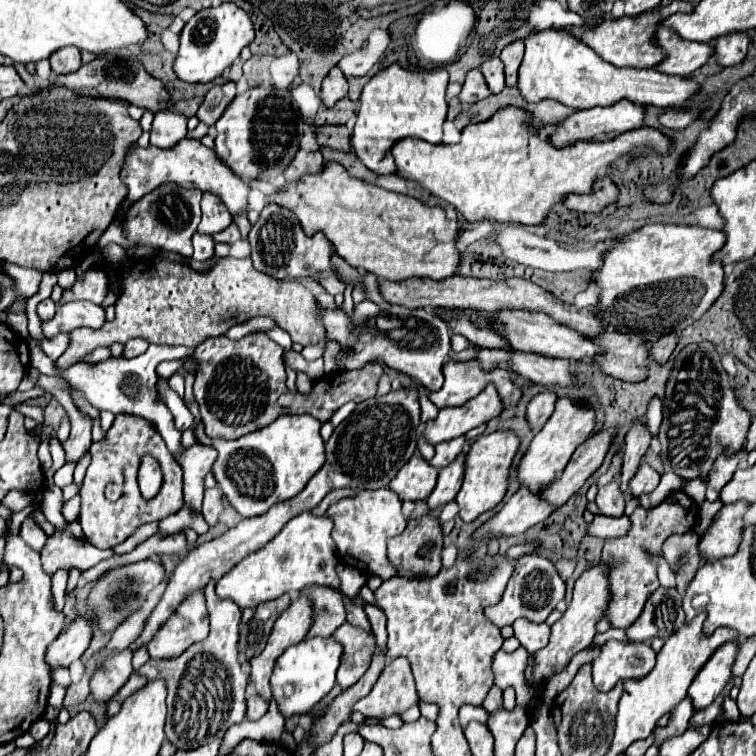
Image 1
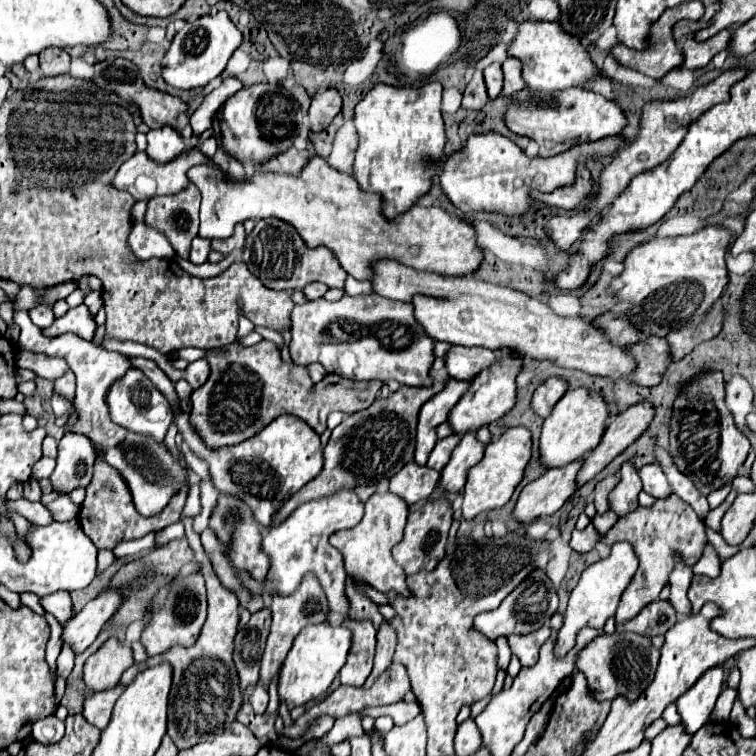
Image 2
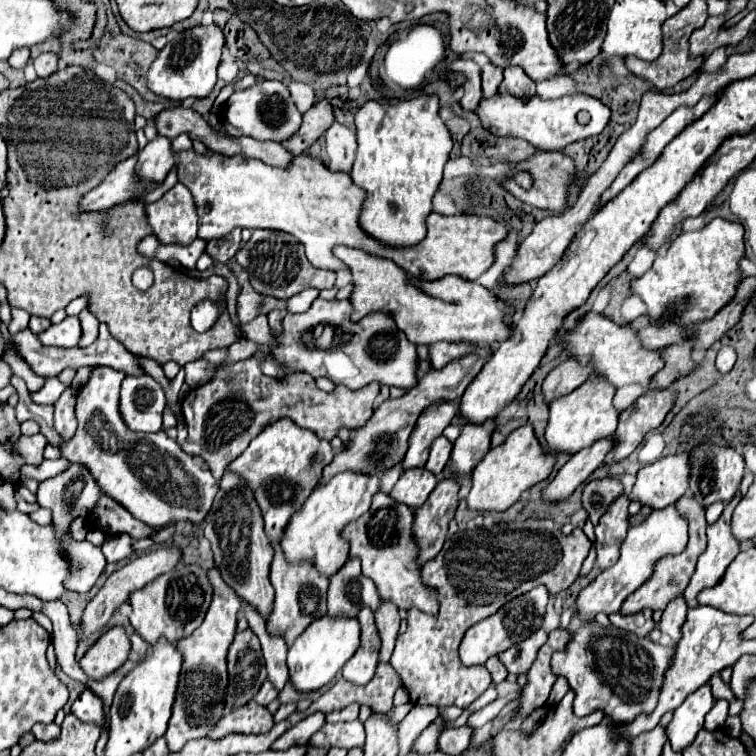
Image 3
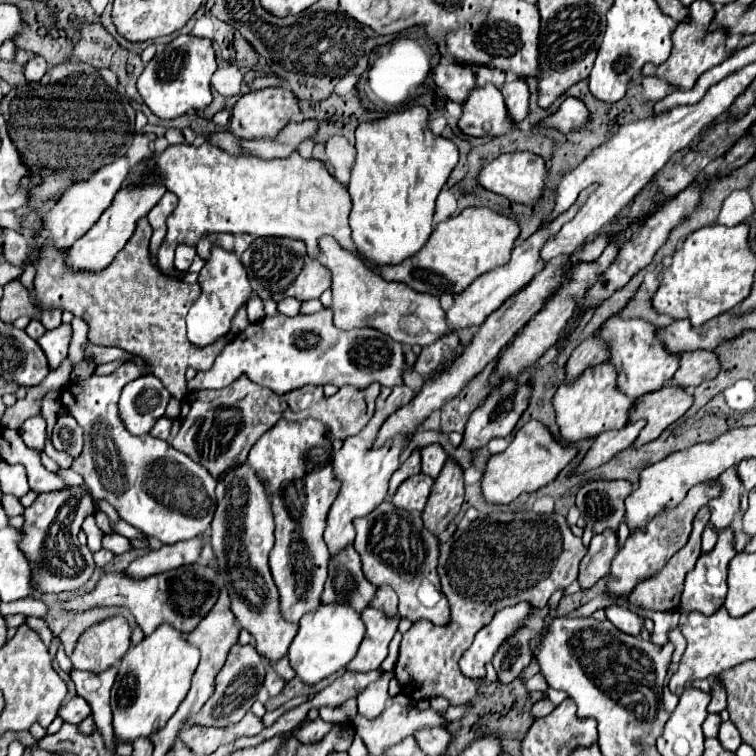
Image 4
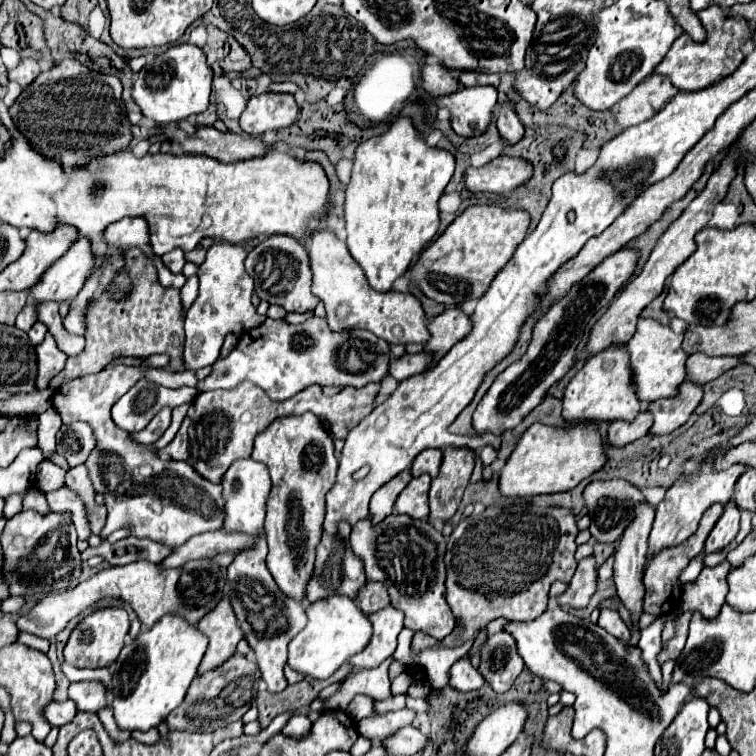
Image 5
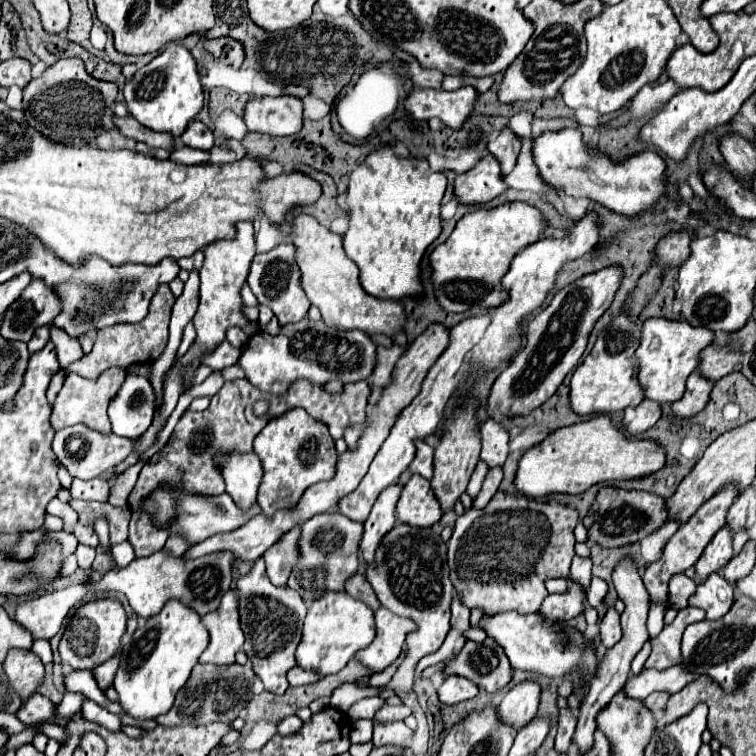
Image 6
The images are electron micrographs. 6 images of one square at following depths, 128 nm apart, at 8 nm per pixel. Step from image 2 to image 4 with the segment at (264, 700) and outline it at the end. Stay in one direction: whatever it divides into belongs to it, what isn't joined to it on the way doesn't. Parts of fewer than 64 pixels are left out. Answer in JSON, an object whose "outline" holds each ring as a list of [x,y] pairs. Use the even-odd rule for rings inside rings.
{"outline":[[[248,464],[230,468],[218,478],[216,488],[216,514],[212,520],[212,548],[218,556],[220,572],[224,576],[224,586],[232,600],[232,612],[238,624],[254,636],[258,654],[268,662],[264,686],[270,696],[276,696],[284,688],[284,680],[276,674],[270,662],[286,656],[290,642],[298,632],[298,624],[284,620],[280,612],[280,596],[268,568],[268,554],[274,546],[274,522],[270,510],[270,496],[266,486],[260,482],[256,472]]]}

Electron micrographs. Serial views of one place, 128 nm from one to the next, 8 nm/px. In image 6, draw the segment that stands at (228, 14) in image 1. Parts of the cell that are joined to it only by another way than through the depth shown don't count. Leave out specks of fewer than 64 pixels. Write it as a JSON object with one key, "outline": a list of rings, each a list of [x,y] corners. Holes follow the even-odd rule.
{"outline":[[[168,44],[150,64],[140,68],[126,82],[124,100],[128,114],[142,126],[156,132],[168,132],[178,138],[204,106],[204,92],[192,54],[182,44]]]}

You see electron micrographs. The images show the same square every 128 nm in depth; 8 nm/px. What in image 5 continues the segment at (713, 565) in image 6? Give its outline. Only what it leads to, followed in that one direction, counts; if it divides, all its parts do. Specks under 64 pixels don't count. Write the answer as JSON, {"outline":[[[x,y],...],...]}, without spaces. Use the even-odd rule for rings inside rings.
{"outline":[[[728,502],[724,508],[724,516],[716,522],[714,530],[710,532],[710,536],[706,540],[704,552],[712,554],[712,552],[728,550],[738,534],[738,522],[740,522],[740,512],[732,502]]]}

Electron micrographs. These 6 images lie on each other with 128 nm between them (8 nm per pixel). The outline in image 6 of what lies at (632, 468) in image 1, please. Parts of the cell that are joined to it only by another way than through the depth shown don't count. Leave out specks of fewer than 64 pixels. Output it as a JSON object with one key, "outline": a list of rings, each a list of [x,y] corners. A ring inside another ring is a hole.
{"outline":[[[570,584],[568,592],[564,594],[550,594],[544,604],[540,606],[540,616],[544,620],[556,620],[556,622],[566,622],[578,614],[582,614],[586,604],[586,594],[578,584]]]}

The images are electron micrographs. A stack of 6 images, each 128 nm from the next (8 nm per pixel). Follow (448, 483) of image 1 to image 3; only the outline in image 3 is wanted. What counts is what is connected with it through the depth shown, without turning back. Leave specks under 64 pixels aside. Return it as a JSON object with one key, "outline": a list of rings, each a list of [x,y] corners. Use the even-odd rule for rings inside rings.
{"outline":[[[496,420],[484,424],[466,424],[452,448],[452,470],[456,474],[470,474],[474,466],[490,450],[490,438],[496,430]]]}

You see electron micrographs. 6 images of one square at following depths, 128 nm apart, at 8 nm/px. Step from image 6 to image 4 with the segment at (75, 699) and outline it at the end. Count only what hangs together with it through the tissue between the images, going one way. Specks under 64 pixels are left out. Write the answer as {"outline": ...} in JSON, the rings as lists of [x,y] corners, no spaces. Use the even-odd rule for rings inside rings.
{"outline":[[[108,668],[100,674],[72,670],[72,680],[76,684],[76,694],[82,696],[92,710],[92,716],[98,724],[100,734],[104,736],[106,746],[114,752],[114,736],[112,736],[112,714],[110,714],[110,688],[116,680],[116,670]]]}

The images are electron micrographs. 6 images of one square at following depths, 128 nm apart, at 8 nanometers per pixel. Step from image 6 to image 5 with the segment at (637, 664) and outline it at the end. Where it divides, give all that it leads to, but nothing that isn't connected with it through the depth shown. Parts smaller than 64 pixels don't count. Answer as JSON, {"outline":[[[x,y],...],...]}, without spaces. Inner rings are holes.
{"outline":[[[656,618],[656,622],[652,622],[652,626],[646,628],[646,632],[640,632],[640,640],[638,648],[642,652],[642,660],[648,666],[650,676],[658,682],[658,687],[662,685],[662,672],[660,672],[660,664],[656,662],[656,654],[662,648],[662,624],[664,618]]]}

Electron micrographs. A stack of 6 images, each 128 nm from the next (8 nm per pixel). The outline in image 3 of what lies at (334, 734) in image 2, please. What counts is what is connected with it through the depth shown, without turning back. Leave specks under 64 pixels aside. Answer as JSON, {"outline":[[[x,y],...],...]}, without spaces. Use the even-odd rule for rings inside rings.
{"outline":[[[350,704],[348,708],[342,708],[340,712],[330,712],[328,722],[350,722],[358,718],[358,704]]]}

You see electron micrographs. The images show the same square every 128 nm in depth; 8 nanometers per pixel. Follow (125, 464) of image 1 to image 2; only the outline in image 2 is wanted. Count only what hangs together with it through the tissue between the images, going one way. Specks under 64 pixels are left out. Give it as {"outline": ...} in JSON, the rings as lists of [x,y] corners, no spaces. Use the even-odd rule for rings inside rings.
{"outline":[[[96,456],[96,468],[94,468],[94,478],[90,482],[90,486],[86,488],[86,500],[82,504],[82,510],[78,514],[80,526],[84,530],[84,534],[96,544],[96,548],[108,548],[112,550],[116,546],[116,542],[120,540],[134,540],[134,538],[142,538],[150,532],[158,532],[174,522],[178,522],[182,508],[186,502],[186,494],[176,494],[172,498],[172,502],[158,514],[152,518],[142,518],[134,504],[132,504],[132,496],[128,492],[126,482],[120,478],[120,474],[114,468],[108,468],[108,464],[102,460],[102,456]]]}

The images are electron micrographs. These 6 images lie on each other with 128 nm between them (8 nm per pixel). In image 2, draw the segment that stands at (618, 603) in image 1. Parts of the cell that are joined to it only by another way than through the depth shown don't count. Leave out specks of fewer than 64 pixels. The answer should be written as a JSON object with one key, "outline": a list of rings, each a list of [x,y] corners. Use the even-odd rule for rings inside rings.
{"outline":[[[672,494],[668,500],[656,500],[650,508],[638,506],[632,514],[620,518],[614,524],[614,528],[610,528],[610,532],[602,542],[606,546],[612,546],[618,540],[628,540],[634,546],[636,556],[640,558],[640,568],[618,604],[618,610],[614,616],[618,624],[632,620],[646,604],[650,604],[652,600],[658,600],[658,594],[668,584],[668,576],[674,570],[676,556],[680,556],[684,564],[694,566],[696,560],[700,560],[704,546],[708,544],[704,522],[696,516],[690,504],[680,500],[676,494]]]}

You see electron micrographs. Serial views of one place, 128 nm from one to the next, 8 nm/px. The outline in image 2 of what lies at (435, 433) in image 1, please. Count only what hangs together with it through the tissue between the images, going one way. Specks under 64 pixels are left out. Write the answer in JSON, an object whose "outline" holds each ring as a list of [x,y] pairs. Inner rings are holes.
{"outline":[[[512,350],[512,360],[500,360],[500,364],[492,364],[492,368],[486,368],[476,376],[476,380],[470,384],[468,392],[460,398],[460,402],[452,408],[448,416],[448,424],[456,434],[476,432],[478,428],[502,418],[506,412],[514,408],[516,402],[516,376],[522,370],[522,356]]]}

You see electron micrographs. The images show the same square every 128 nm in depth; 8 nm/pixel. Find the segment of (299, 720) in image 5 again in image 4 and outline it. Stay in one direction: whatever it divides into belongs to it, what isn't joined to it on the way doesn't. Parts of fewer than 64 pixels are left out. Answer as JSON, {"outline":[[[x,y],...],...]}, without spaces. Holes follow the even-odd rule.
{"outline":[[[304,718],[304,722],[300,722],[300,726],[294,730],[294,738],[298,738],[300,742],[318,742],[328,734],[330,728],[332,728],[332,724],[320,720],[320,718],[316,718],[316,720]]]}

